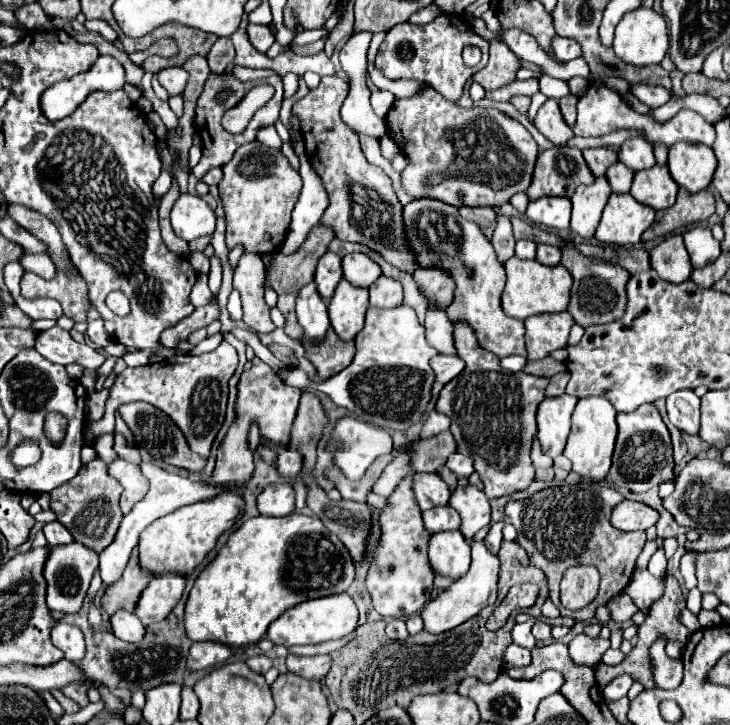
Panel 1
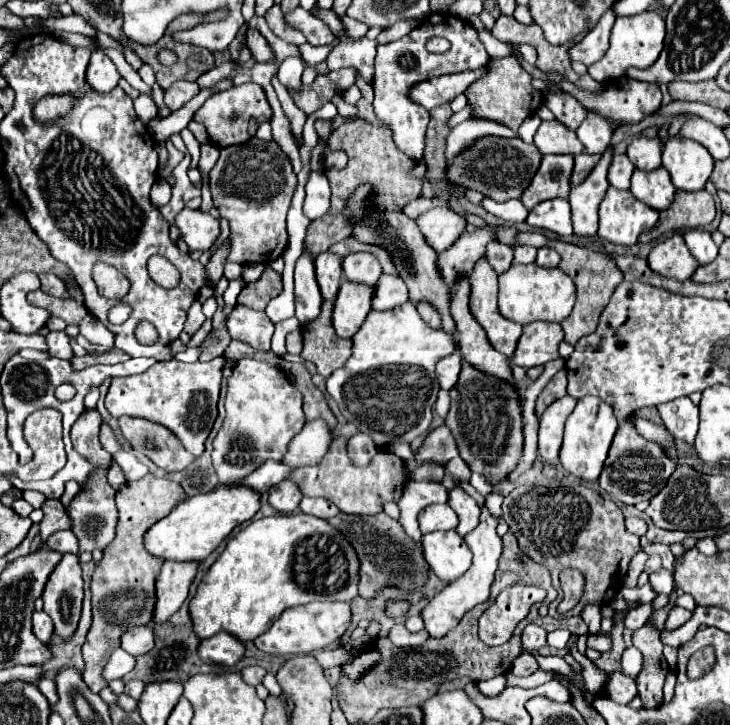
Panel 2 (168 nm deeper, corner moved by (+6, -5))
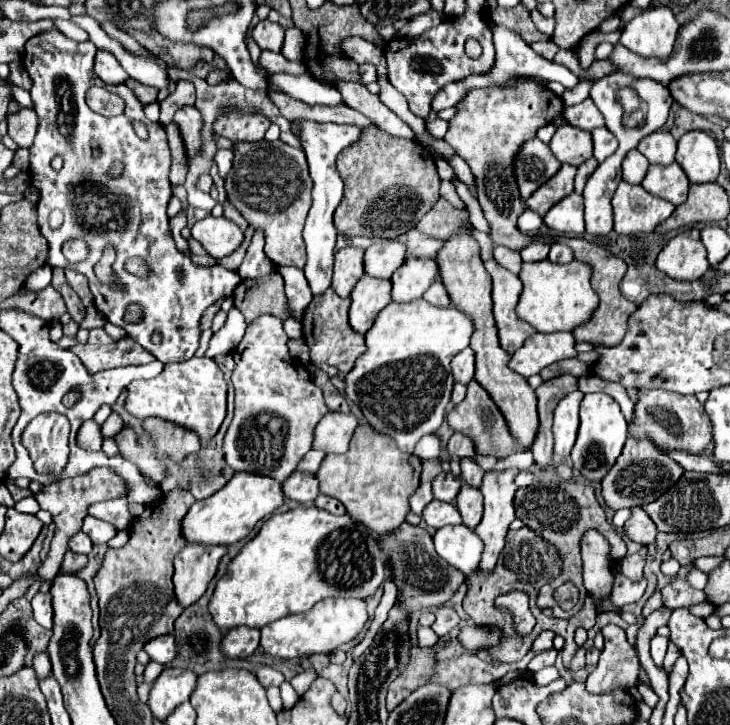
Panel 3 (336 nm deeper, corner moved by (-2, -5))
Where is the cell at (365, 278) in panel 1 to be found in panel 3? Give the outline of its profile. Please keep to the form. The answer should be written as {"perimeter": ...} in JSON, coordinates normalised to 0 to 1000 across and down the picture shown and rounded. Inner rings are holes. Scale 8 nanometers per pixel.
{"perimeter":[[[518,335],[499,349],[499,377],[518,385],[534,385],[537,377],[553,363],[553,338],[548,335]]]}

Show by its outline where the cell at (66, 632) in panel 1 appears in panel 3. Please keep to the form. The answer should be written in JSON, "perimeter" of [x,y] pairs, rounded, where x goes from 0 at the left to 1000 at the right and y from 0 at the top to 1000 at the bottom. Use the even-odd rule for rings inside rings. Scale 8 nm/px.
{"perimeter":[[[49,818],[44,826],[44,843],[47,843],[47,854],[63,865],[71,868],[71,832],[68,832],[68,818]]]}

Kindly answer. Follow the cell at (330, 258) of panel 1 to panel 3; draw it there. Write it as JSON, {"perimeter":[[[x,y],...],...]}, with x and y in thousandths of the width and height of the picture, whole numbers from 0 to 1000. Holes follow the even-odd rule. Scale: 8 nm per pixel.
{"perimeter":[[[471,341],[458,352],[458,379],[455,399],[468,410],[479,410],[479,399],[499,379],[499,346],[488,341]]]}

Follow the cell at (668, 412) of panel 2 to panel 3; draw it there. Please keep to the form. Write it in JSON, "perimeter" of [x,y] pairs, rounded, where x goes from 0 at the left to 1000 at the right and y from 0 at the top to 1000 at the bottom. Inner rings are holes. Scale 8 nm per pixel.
{"perimeter":[[[877,537],[871,578],[863,586],[863,600],[871,606],[890,606],[896,614],[910,619],[934,619],[956,628],[975,608],[975,583],[964,567],[964,559],[951,545],[929,545],[907,537]],[[918,578],[929,581],[932,592],[918,592]]]}

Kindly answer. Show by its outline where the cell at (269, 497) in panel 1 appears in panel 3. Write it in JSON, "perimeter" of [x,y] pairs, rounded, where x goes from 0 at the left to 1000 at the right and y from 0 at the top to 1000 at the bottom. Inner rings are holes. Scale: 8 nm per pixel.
{"perimeter":[[[400,652],[386,666],[386,677],[392,688],[400,688],[408,694],[427,694],[436,686],[436,663],[430,655]]]}

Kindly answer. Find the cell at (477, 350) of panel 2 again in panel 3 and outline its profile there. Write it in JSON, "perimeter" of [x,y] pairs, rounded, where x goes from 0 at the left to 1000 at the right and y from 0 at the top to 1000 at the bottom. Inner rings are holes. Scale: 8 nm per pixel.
{"perimeter":[[[638,316],[627,319],[614,330],[614,335],[600,349],[600,371],[603,385],[622,418],[625,426],[638,432],[649,446],[649,459],[644,479],[652,487],[652,517],[649,523],[671,542],[674,550],[679,550],[679,559],[696,575],[696,589],[701,592],[701,600],[712,608],[712,614],[721,619],[729,614],[729,603],[734,600],[737,586],[737,570],[734,570],[734,545],[732,537],[723,531],[718,520],[712,520],[707,512],[696,506],[699,490],[685,479],[682,459],[674,437],[674,388],[663,371],[663,363],[658,357],[658,343],[652,332],[641,324]]]}

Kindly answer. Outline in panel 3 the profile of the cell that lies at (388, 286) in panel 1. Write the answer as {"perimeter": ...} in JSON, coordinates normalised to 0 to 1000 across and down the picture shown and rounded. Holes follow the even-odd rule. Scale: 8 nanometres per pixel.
{"perimeter":[[[559,357],[537,379],[537,415],[562,418],[578,410],[597,382],[597,363],[592,357]]]}

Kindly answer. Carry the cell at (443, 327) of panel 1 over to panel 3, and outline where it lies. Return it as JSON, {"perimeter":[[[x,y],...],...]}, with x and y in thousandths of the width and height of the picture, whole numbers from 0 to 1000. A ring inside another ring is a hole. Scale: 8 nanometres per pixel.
{"perimeter":[[[595,388],[586,399],[584,399],[584,404],[578,407],[589,421],[597,421],[597,423],[616,423],[619,418],[616,418],[616,410],[614,410],[614,404],[611,404],[611,399],[608,399],[608,393],[603,390],[603,388]]]}

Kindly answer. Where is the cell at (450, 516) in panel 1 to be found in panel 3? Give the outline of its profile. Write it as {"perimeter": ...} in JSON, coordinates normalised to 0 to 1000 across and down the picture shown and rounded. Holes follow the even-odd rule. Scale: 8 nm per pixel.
{"perimeter":[[[589,691],[581,699],[581,705],[578,705],[578,716],[592,730],[603,730],[608,724],[630,724],[633,721],[627,699],[622,694],[605,694],[605,691]]]}

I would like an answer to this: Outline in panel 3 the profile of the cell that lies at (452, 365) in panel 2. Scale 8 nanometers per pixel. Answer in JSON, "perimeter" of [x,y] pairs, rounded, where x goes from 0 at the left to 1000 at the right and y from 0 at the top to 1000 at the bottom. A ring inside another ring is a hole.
{"perimeter":[[[638,479],[619,495],[619,517],[625,528],[641,531],[649,520],[649,484]]]}

